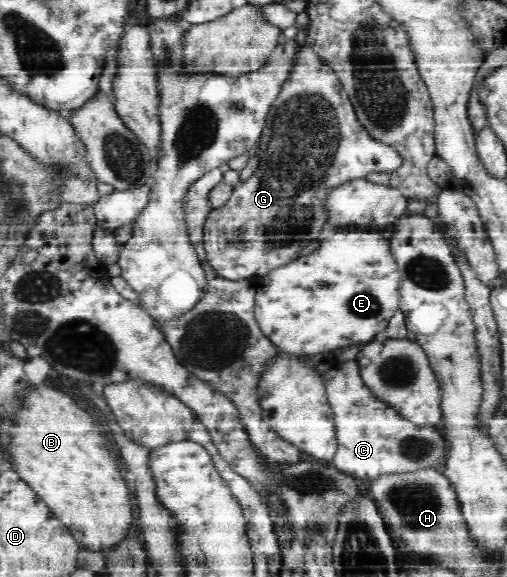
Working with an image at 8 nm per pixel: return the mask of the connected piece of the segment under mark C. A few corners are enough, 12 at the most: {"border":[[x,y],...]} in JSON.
{"border":[[356,360],[324,374],[340,472],[442,470],[441,425],[377,397]]}

